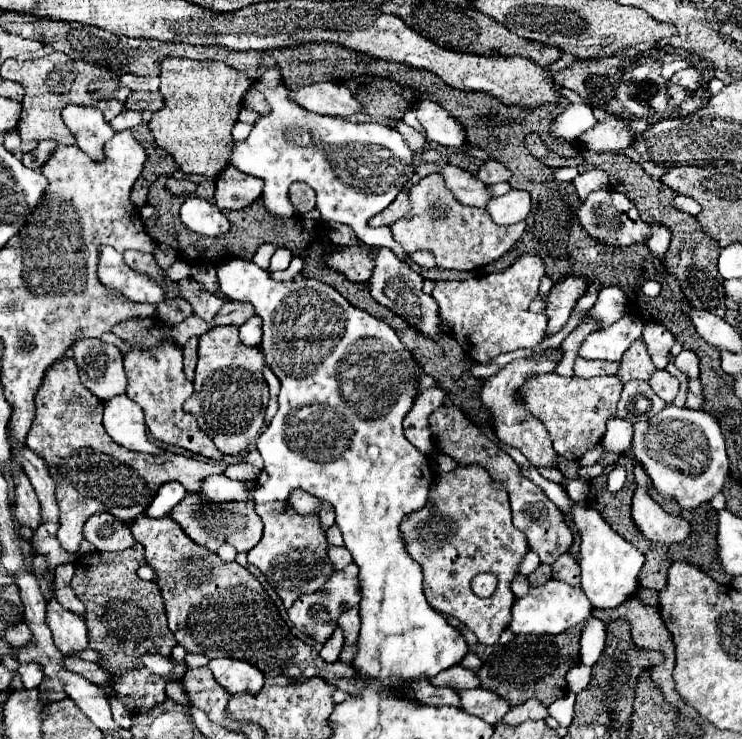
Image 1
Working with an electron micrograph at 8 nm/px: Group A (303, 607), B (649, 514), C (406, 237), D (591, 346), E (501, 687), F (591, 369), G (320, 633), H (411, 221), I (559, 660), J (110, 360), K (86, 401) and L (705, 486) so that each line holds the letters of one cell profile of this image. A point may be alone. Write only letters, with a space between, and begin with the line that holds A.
A G
B
C H
D
E I
F
J
K
L

